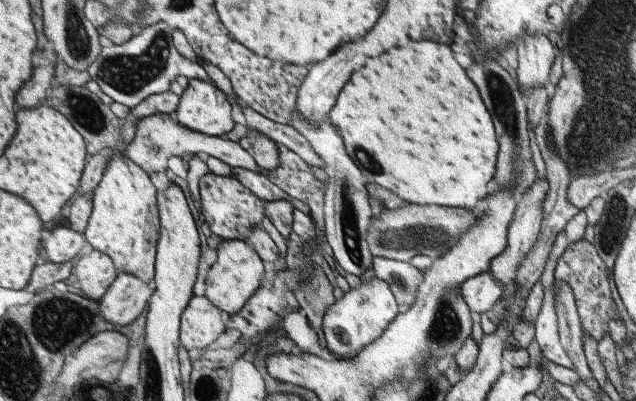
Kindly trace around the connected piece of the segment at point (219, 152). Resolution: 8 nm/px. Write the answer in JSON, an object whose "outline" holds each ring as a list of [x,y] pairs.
{"outline":[[[153,114],[153,116],[145,116],[141,120],[137,120],[136,137],[129,143],[127,150],[123,152],[129,156],[135,164],[139,164],[143,170],[147,172],[166,172],[167,162],[171,156],[185,156],[186,154],[202,154],[204,156],[214,156],[229,166],[239,166],[268,176],[265,169],[259,167],[255,157],[239,143],[233,140],[225,140],[222,136],[211,136],[203,132],[191,130],[187,126],[179,123],[169,114]]]}

